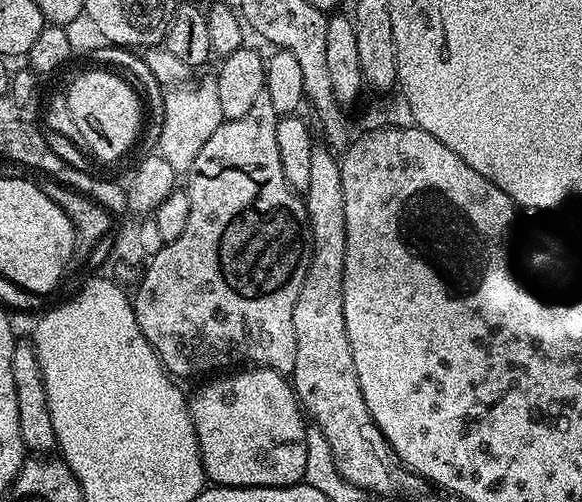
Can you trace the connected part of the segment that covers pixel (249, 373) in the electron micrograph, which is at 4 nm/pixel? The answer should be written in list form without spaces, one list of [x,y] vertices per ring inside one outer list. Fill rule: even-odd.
[[[254,366],[205,382],[208,383],[196,395],[188,398],[188,411],[194,420],[205,479],[217,486],[295,486],[303,483],[309,427],[304,426],[306,418],[291,381],[270,368]]]

